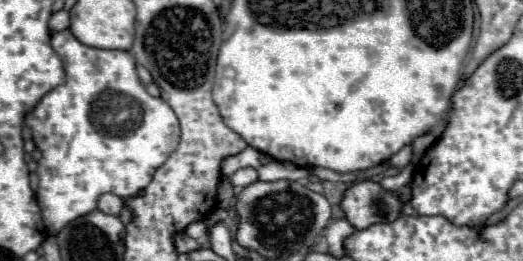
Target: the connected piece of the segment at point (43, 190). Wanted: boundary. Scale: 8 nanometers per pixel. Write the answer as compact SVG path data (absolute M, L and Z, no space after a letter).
M69 30L51 34L51 46L63 60L67 80L61 90L47 92L41 102L29 110L25 126L31 128L33 142L41 150L41 160L37 162L37 202L41 206L47 232L57 234L71 220L95 210L99 194L111 192L119 198L129 198L143 190L151 182L153 172L177 148L179 122L167 102L145 92L129 52L85 46Z

